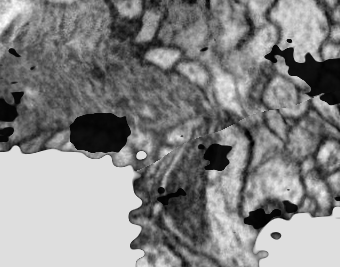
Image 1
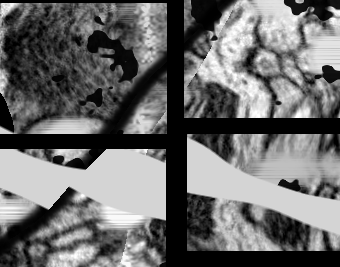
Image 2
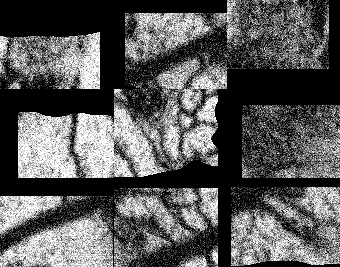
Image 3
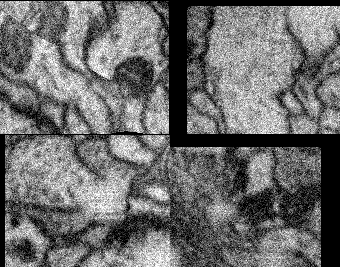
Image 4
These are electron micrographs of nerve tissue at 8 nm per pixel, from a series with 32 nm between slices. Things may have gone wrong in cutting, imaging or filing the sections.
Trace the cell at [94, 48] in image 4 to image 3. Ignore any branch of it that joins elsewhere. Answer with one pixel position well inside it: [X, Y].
[33, 266]

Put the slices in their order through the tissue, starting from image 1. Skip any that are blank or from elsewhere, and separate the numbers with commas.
1, 2, 3, 4

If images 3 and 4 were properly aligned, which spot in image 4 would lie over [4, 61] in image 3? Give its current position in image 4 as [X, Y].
[272, 174]

